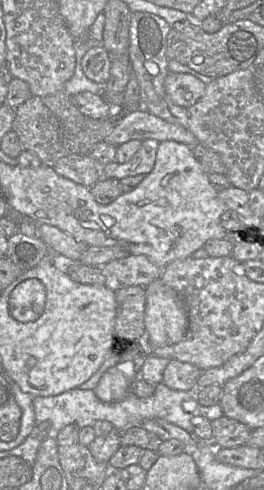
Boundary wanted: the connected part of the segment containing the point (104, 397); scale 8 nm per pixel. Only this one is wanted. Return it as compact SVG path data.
M133 362L117 363L102 375L93 391L104 403L118 402L129 394L130 385L136 378L138 373Z

